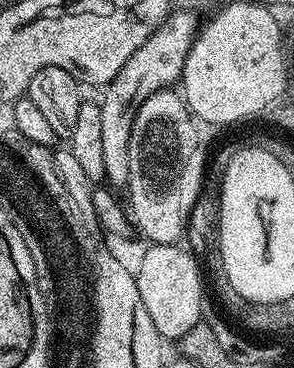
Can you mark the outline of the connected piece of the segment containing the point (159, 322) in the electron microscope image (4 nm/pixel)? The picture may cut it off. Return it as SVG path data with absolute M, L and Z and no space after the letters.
M151 243L146 247L148 249L144 251L143 258L139 261L139 269L134 270L137 291L141 291L141 303L145 303L145 311L149 311L149 319L153 319L153 327L157 327L160 337L183 338L205 317L203 277L199 274L200 262L179 243L173 245Z

